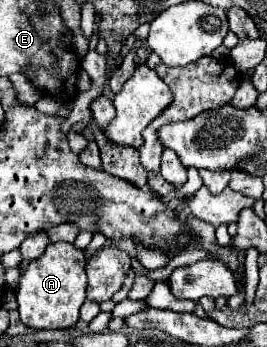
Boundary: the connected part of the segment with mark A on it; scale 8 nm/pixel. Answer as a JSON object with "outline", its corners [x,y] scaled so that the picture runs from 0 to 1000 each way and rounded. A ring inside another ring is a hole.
{"outline":[[[210,697],[210,703],[180,703],[172,726],[120,749],[105,761],[105,778],[75,795],[75,824],[60,836],[60,859],[67,859],[67,899],[75,899],[75,922],[127,945],[127,951],[240,951],[240,945],[277,945],[285,928],[300,922],[300,882],[322,865],[322,738],[315,720],[292,720],[277,703],[255,697]]]}

